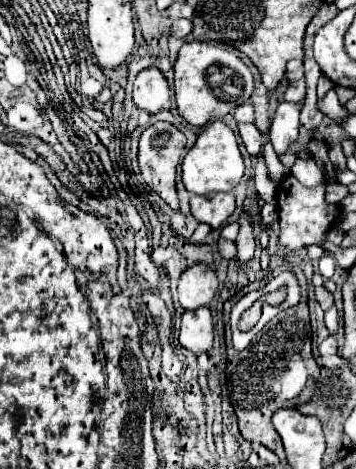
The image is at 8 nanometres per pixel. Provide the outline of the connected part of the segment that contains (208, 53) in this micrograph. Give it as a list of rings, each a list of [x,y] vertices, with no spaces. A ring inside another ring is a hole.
[[[187,41],[177,55],[173,65],[175,71],[175,97],[179,115],[195,127],[203,127],[211,123],[211,119],[233,113],[239,105],[247,103],[255,85],[253,73],[249,67],[233,53],[219,45],[211,45],[205,41]]]

